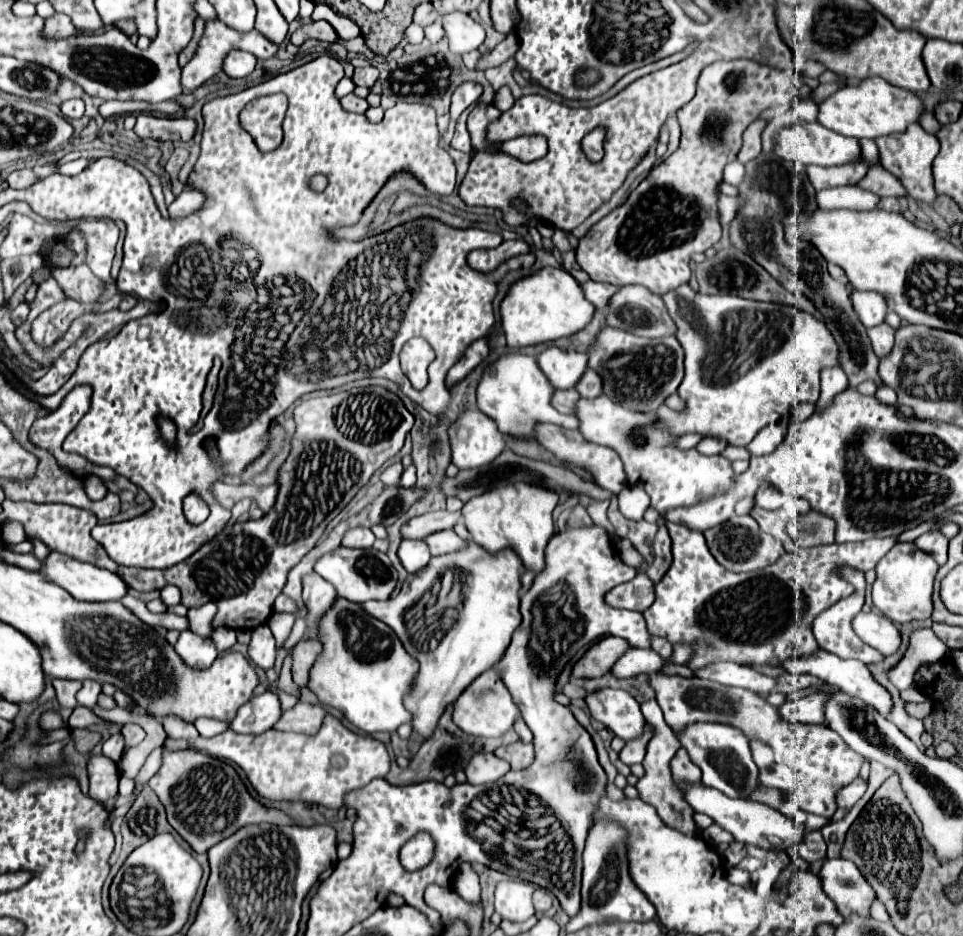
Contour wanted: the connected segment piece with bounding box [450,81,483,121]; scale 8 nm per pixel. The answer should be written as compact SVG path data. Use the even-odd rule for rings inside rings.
M464 81L462 85L458 85L458 89L452 95L452 107L450 107L450 117L456 121L460 117L460 113L479 100L482 95L483 88L474 81Z

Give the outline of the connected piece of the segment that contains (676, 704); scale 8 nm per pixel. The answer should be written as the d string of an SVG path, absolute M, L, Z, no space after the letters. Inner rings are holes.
M662 671L650 675L650 687L656 691L656 701L664 711L664 719L674 731L684 729L692 721L718 721L734 725L742 729L746 737L756 737L770 745L778 765L774 771L784 773L784 779L790 783L783 791L784 795L793 791L798 797L798 805L808 813L832 819L836 813L836 791L852 783L860 773L862 757L854 753L830 727L782 721L776 707L768 705L760 695L748 689L726 687L698 677L664 675Z

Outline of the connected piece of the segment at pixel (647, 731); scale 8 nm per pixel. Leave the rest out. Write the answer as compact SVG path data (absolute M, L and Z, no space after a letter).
M646 723L644 725L644 733L632 741L626 741L624 749L620 751L620 759L626 763L626 765L634 765L634 763L640 763L644 761L644 755L646 755L646 745L650 741L650 737L654 735L652 727Z

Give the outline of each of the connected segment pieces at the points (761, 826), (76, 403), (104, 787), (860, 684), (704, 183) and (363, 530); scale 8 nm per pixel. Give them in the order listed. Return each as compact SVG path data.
M682 783L678 785L684 791L686 801L692 805L692 809L696 813L704 813L708 817L714 819L714 823L718 823L722 829L734 835L736 841L740 843L752 843L756 847L764 847L764 849L788 849L788 847L796 847L802 837L806 835L806 831L802 827L798 827L790 817L774 811L768 805L762 803L754 803L754 801L746 801L746 799L732 799L726 797L722 791L718 789L710 789L704 785L690 785L690 783Z
M76 387L72 393L68 393L66 395L66 399L62 401L62 405L58 407L58 411L54 411L53 413L48 413L48 415L37 419L33 425L32 429L30 429L30 441L34 443L34 445L38 445L40 449L46 449L46 451L50 451L54 457L56 457L56 461L62 465L62 467L68 467L72 473L94 473L94 475L98 475L98 477L104 477L104 479L112 479L114 477L114 471L110 471L110 469L106 469L106 467L98 467L98 465L88 465L88 461L86 459L82 459L82 457L78 457L78 455L70 455L70 453L66 453L64 449L62 449L62 443L64 443L64 439L66 439L66 435L78 425L78 421L84 417L84 413L90 409L90 397L92 397L92 389L90 387Z
M90 755L86 769L90 779L90 797L100 803L114 799L118 793L118 779L120 779L118 765L106 755Z
M820 649L818 653L812 653L812 655L806 655L806 657L804 657L804 655L790 657L790 659L786 659L786 661L782 663L782 667L784 667L788 673L794 673L794 675L808 673L808 675L814 675L814 677L822 679L824 683L836 685L836 687L840 687L844 693L850 693L852 697L858 697L858 699L866 701L868 705L872 705L872 707L874 707L878 713L882 713L882 715L888 715L890 709L892 709L890 693L888 693L884 687L880 687L880 685L872 679L868 667L866 667L862 661L840 659L840 657L836 657L834 653L826 653L826 651Z
M750 59L720 61L704 67L696 81L696 95L692 97L692 101L676 111L682 129L680 147L660 165L652 167L648 177L630 193L626 203L618 205L614 211L610 211L588 229L588 233L580 239L576 247L576 261L580 263L580 267L590 275L592 281L602 281L618 287L642 285L658 295L676 289L682 283L688 283L690 255L706 251L722 235L716 209L718 185L722 183L724 165L734 161L742 147L744 129L760 115L760 111L782 105L782 101L790 101L798 93L806 91L808 87L798 79L798 75L784 75L784 71L774 71L772 67L758 65Z
M354 527L354 529L346 531L346 535L342 539L342 545L354 547L354 549L368 549L368 547L372 547L374 539L376 537L368 527Z

